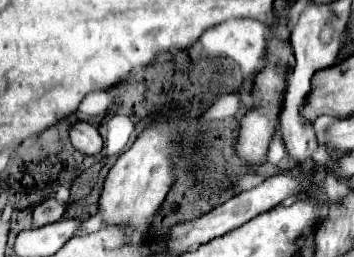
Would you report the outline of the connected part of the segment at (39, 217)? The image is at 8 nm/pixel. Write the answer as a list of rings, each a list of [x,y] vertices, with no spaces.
[[[45,199],[43,203],[39,203],[33,209],[33,225],[43,227],[43,225],[59,221],[63,217],[63,213],[65,213],[65,207],[67,207],[65,203],[59,203],[55,199]]]

